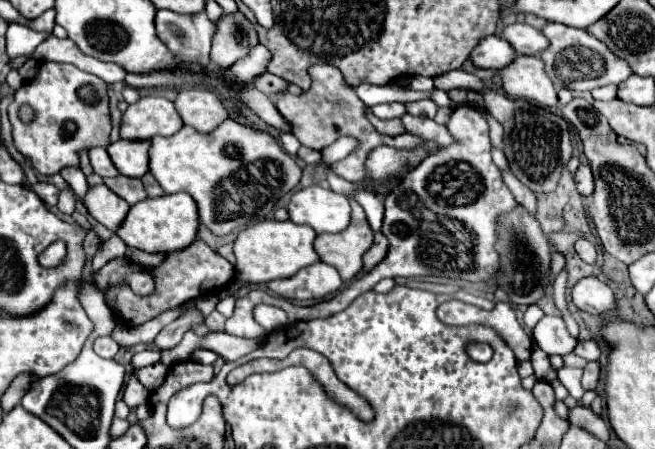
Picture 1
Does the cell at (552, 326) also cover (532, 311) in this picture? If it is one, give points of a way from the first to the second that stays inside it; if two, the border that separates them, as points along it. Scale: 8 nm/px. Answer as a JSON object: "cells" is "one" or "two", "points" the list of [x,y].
{"cells":"two","points":[[530,331],[532,331],[533,327],[535,327],[535,325],[546,315]]}

